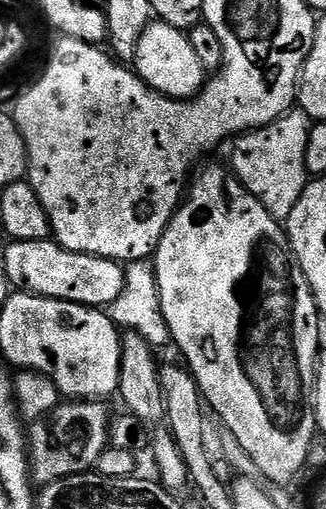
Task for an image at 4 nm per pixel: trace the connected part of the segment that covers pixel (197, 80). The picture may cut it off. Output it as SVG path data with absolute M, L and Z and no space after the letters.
M157 20L151 21L140 36L132 66L146 85L169 98L193 98L201 91L208 78L208 71L202 67L195 50L192 49L189 33Z

